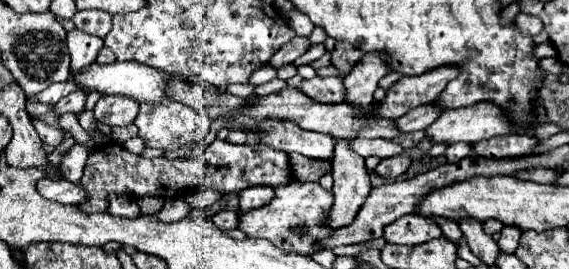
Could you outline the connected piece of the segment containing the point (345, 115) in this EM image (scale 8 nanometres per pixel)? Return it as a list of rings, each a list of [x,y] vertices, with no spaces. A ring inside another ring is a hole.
[[[286,86],[278,94],[270,94],[270,96],[258,98],[254,108],[250,108],[246,114],[240,114],[226,128],[230,128],[230,130],[244,130],[246,132],[246,128],[254,128],[254,124],[258,124],[258,120],[262,120],[262,116],[274,116],[274,118],[280,118],[280,120],[292,120],[300,128],[328,134],[334,140],[340,140],[340,138],[386,138],[386,140],[392,140],[392,138],[400,136],[402,130],[396,126],[396,122],[392,118],[378,116],[374,112],[374,108],[376,108],[376,102],[370,104],[370,106],[356,106],[356,104],[348,104],[348,102],[322,104],[322,102],[310,100],[304,92]]]

